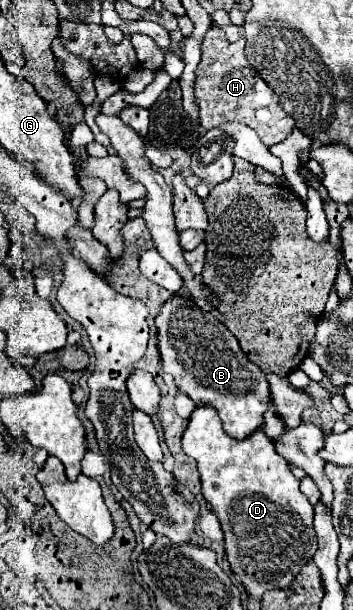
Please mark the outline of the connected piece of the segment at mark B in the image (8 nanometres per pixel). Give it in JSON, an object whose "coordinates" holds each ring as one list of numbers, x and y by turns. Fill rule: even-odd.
{"coordinates":[[172,295,160,309,156,317,158,327,158,349,162,355,162,367,176,381,176,387,190,395,196,403,214,405,224,429,240,439,264,425,264,413,270,405,268,401,268,381,266,375,244,355,238,339,212,317,212,311,198,307,186,295]]}

